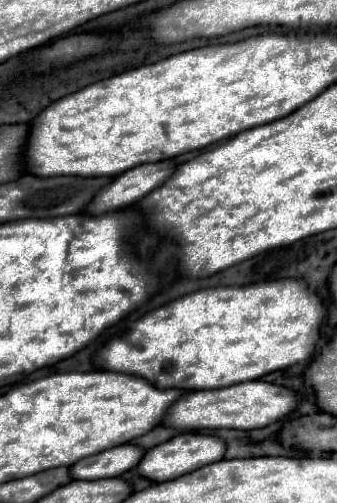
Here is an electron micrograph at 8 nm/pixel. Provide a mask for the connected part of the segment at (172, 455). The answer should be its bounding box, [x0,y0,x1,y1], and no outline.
[136,431,226,481]

